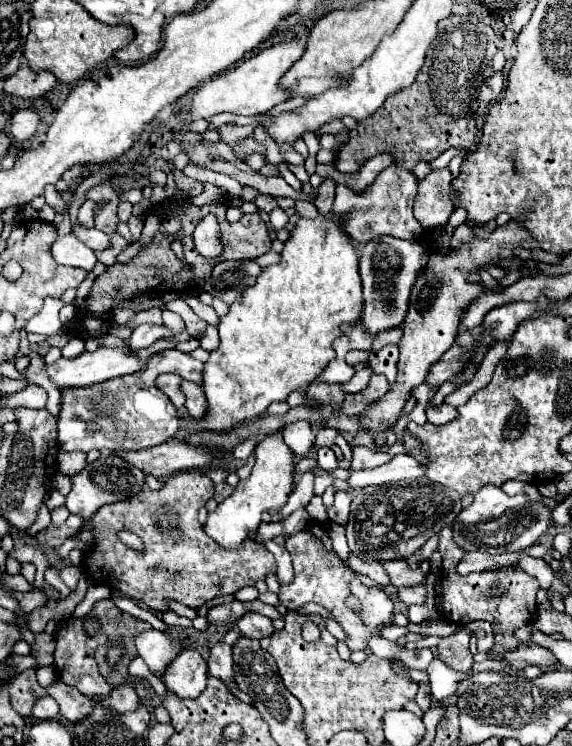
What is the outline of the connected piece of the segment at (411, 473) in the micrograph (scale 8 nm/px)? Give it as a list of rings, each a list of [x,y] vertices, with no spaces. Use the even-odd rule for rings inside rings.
[[[403,453],[403,455],[395,455],[389,463],[381,465],[381,467],[351,473],[349,483],[351,483],[351,487],[395,483],[395,481],[403,481],[403,479],[419,479],[425,475],[425,471],[427,471],[427,467],[423,467],[423,463],[419,463],[415,457]]]

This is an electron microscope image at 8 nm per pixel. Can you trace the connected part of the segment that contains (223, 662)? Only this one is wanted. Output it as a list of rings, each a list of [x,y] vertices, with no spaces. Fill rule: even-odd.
[[[217,643],[209,651],[207,659],[209,675],[221,679],[221,681],[231,681],[233,679],[233,657],[231,657],[231,645]]]

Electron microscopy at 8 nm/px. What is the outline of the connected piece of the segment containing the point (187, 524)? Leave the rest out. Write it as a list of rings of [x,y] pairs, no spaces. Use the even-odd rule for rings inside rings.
[[[183,471],[171,475],[159,491],[143,489],[133,499],[101,507],[89,525],[95,529],[97,541],[93,553],[83,559],[83,571],[87,575],[107,575],[105,579],[117,577],[125,597],[139,599],[155,611],[165,611],[167,599],[199,609],[213,597],[233,595],[247,585],[255,585],[257,579],[265,579],[267,573],[275,571],[275,559],[253,539],[245,539],[239,549],[217,547],[197,521],[199,507],[211,497],[213,481],[209,477],[197,471]],[[121,529],[135,533],[143,541],[145,551],[139,553],[127,547],[117,537]],[[175,573],[179,577],[173,577]]]

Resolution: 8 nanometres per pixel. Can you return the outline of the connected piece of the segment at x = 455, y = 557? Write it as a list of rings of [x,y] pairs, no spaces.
[[[445,527],[439,535],[439,553],[443,555],[443,579],[441,579],[441,587],[443,587],[443,603],[441,603],[441,611],[443,617],[447,621],[453,621],[457,625],[465,625],[469,621],[475,619],[483,619],[483,621],[497,621],[501,625],[501,633],[497,633],[495,637],[495,645],[489,651],[493,659],[499,659],[501,653],[511,651],[519,645],[517,639],[513,639],[513,631],[519,627],[525,627],[529,621],[533,621],[535,611],[537,611],[537,603],[535,603],[535,593],[539,589],[537,579],[529,577],[527,573],[523,573],[517,567],[505,567],[499,571],[479,571],[479,573],[469,573],[465,577],[461,577],[455,567],[459,561],[459,549],[455,543],[451,543],[451,527]]]

